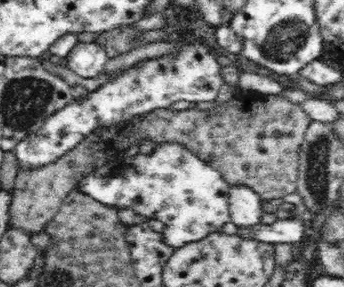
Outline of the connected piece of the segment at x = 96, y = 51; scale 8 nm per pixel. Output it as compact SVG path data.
M78 42L76 48L66 58L68 68L80 78L98 78L100 74L109 72L106 68L109 58L105 50L94 42Z

